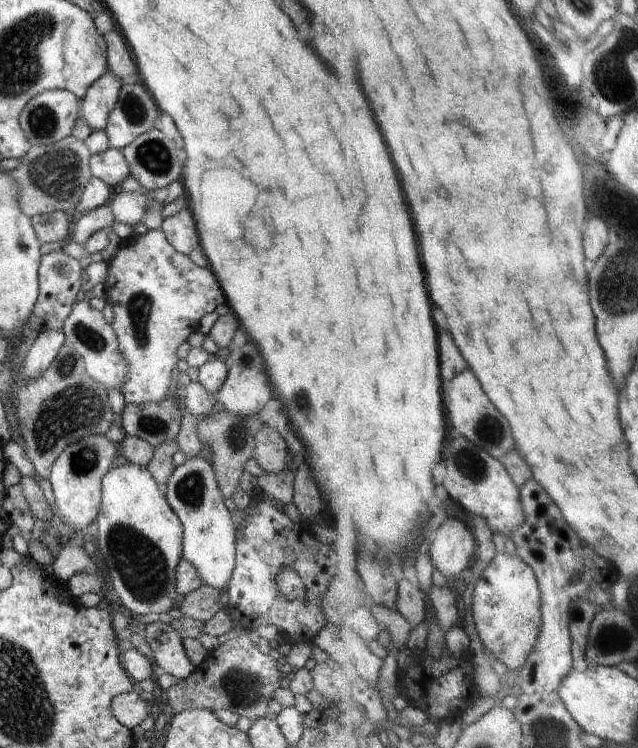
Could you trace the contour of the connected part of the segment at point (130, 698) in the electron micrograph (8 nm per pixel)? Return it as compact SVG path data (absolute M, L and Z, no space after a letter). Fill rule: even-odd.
M134 691L114 696L110 708L116 721L129 730L142 724L148 716L145 701Z

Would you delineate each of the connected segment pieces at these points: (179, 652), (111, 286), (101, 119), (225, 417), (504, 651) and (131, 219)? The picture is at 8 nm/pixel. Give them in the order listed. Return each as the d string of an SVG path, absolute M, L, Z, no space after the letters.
M168 621L148 624L141 627L140 631L146 637L146 642L150 644L154 662L162 667L166 674L170 674L180 681L185 680L194 672L195 667L188 659L181 639L170 628Z
M160 228L149 230L143 235L134 235L119 246L116 256L107 262L105 300L112 305L114 320L111 324L118 340L118 350L128 360L128 382L124 382L122 395L125 402L134 406L160 404L166 400L174 369L178 365L178 348L188 341L190 334L199 328L200 318L210 314L226 298L214 274L208 268L200 268L188 256L180 254L165 237Z
M106 70L88 88L82 100L80 118L84 118L84 122L88 124L88 128L92 132L98 132L98 130L106 128L108 116L110 116L110 112L112 112L116 102L118 102L118 94L122 85L122 79L114 76L112 71Z
M220 410L218 414L214 414L210 418L204 418L200 422L198 421L197 438L202 443L204 442L206 446L210 446L214 476L216 476L216 482L218 482L218 488L220 488L222 496L226 499L232 499L232 494L239 490L240 476L245 471L244 464L252 458L254 432L262 430L262 426L265 425L258 420L258 415L252 416L252 418L240 418L240 416L234 416L234 414L226 412L226 410Z
M496 554L476 584L471 616L485 646L515 672L522 670L544 632L543 592L535 568L520 556Z
M116 189L108 202L108 208L112 210L114 224L124 223L134 227L137 222L143 220L146 204L148 200L144 194Z

